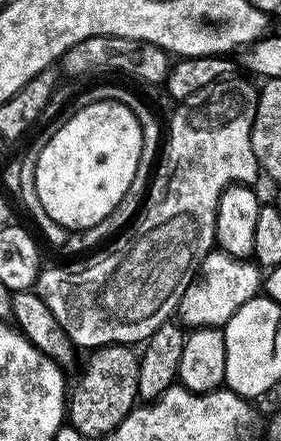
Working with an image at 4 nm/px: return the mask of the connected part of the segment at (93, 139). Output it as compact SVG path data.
M91 102L89 106L81 106L65 120L64 126L53 129L46 148L38 156L38 164L34 168L38 200L42 200L42 208L46 208L46 216L64 226L65 231L85 230L105 216L114 212L114 204L126 196L126 188L130 188L130 180L134 180L134 172L138 172L138 156L142 156L142 128L121 102Z

